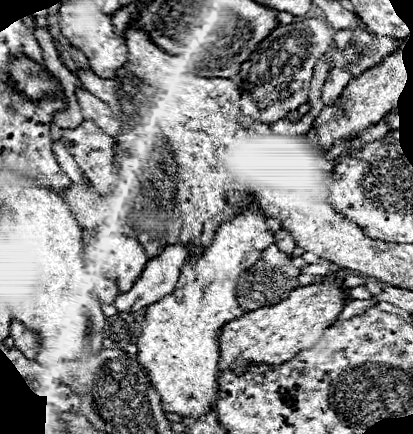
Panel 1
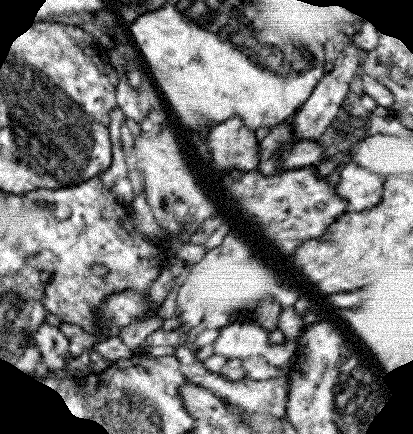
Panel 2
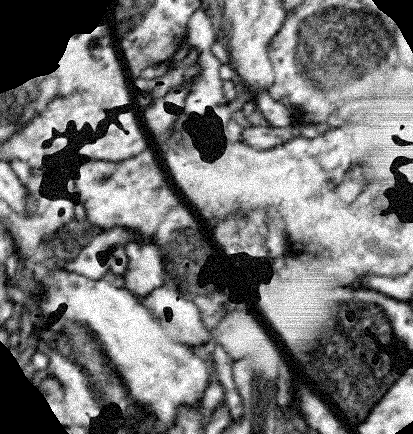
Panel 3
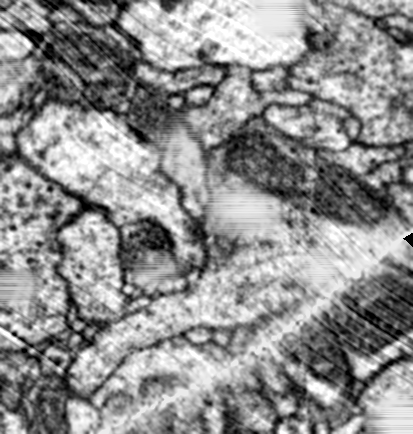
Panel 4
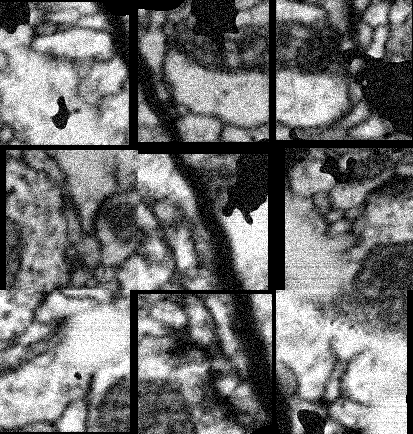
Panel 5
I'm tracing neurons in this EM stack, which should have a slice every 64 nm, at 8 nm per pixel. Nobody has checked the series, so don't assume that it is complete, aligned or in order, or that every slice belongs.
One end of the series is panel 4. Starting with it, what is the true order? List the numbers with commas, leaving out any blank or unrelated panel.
4, 1, 3, 5, 2

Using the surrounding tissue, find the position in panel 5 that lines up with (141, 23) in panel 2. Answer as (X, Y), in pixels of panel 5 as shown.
(352, 97)

